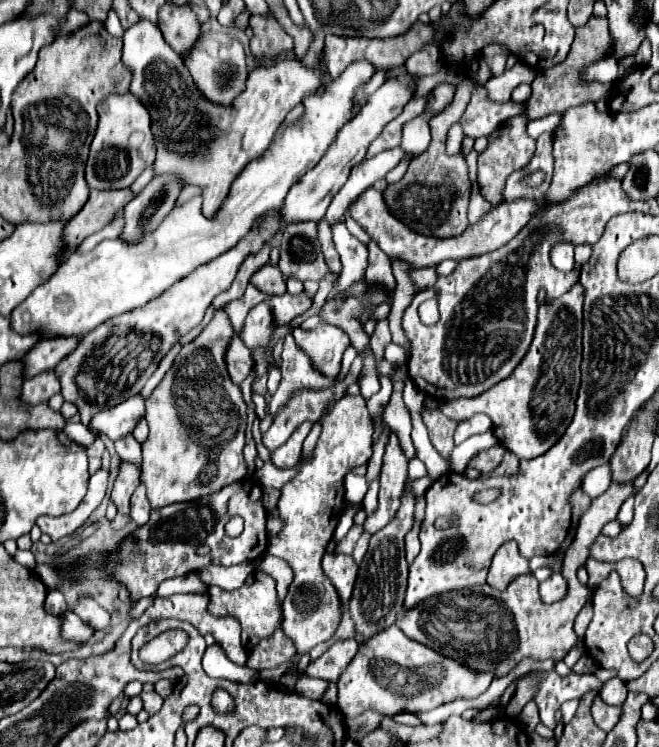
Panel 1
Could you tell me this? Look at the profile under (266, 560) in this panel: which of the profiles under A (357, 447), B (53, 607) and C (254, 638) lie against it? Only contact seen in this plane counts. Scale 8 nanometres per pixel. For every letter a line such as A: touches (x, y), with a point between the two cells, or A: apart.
A: touches (288, 565)
B: apart
C: touches (274, 581)

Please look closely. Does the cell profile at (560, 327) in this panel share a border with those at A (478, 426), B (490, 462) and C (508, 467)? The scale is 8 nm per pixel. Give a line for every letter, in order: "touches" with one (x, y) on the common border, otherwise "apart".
A: touches (480, 413)
B: touches (503, 445)
C: touches (513, 454)

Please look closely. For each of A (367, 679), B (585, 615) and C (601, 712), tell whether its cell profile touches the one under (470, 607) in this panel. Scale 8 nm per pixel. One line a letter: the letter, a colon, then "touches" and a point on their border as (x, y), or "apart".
A: touches (441, 653)
B: touches (574, 622)
C: apart

